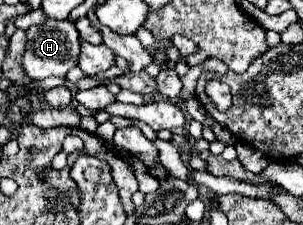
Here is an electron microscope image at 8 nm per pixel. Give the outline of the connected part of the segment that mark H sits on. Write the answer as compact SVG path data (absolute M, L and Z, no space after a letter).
M47 20L41 26L31 26L27 30L27 52L23 54L23 68L31 80L43 80L47 76L65 78L65 74L77 66L79 58L79 34L73 22L67 20Z

